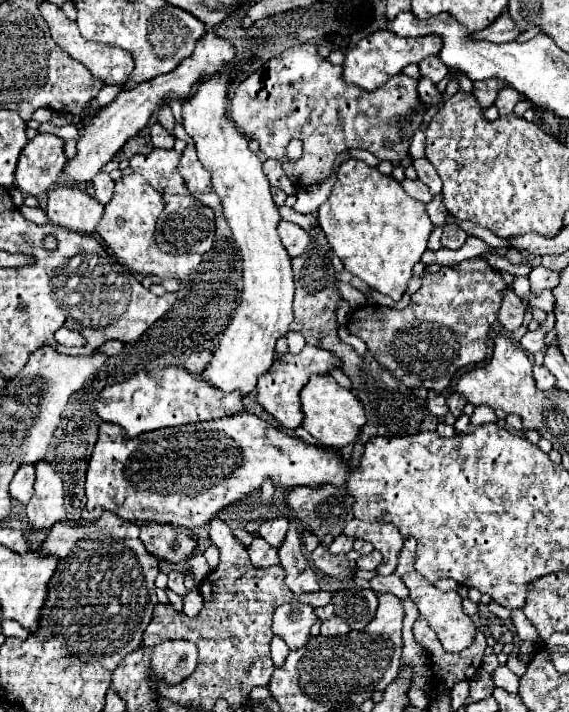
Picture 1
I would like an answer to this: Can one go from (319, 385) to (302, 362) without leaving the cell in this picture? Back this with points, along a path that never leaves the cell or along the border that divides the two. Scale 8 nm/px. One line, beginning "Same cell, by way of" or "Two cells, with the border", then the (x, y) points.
Two cells, with the border (301, 426), (303, 420), (299, 395), (301, 389), (309, 382), (312, 376), (329, 374)

